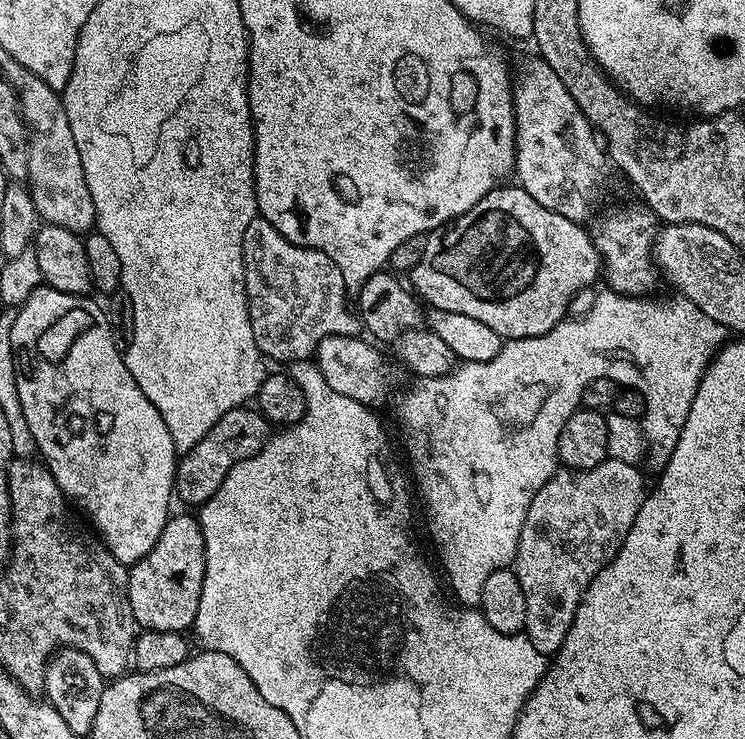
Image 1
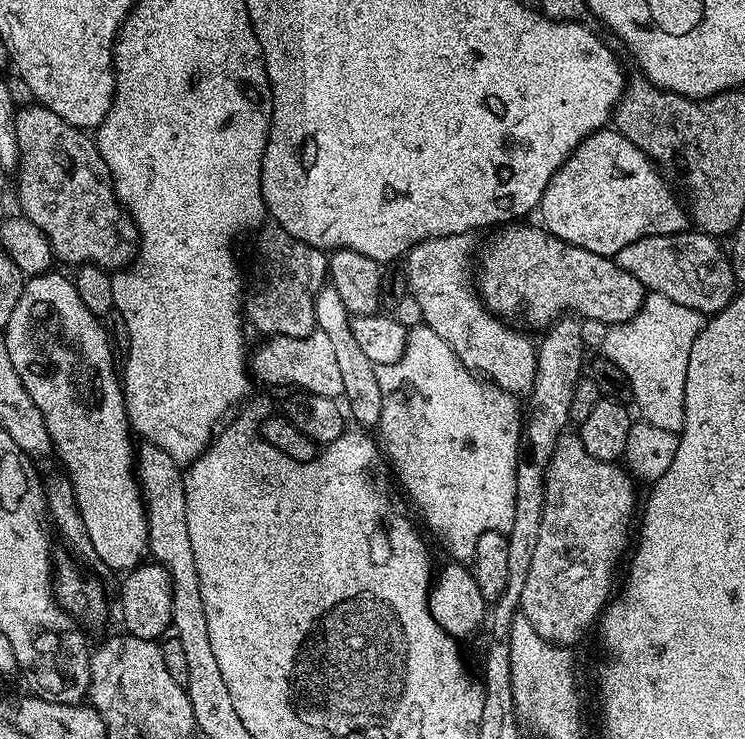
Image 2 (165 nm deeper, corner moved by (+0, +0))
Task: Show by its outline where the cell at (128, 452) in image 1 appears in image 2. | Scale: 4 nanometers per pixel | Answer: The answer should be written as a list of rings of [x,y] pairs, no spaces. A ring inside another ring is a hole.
[[[56,270],[43,272],[40,276],[33,276],[25,283],[22,296],[18,299],[18,304],[14,308],[14,314],[10,317],[10,322],[3,329],[2,338],[8,347],[10,362],[14,362],[14,370],[18,370],[18,378],[22,378],[22,386],[26,386],[26,394],[34,401],[34,406],[42,414],[42,422],[46,424],[46,430],[52,439],[52,452],[60,459],[63,471],[69,478],[73,486],[74,498],[77,500],[78,510],[81,512],[82,520],[86,524],[86,532],[90,536],[91,545],[94,546],[95,553],[101,565],[113,568],[119,574],[127,573],[145,559],[148,552],[148,523],[146,522],[146,510],[144,509],[144,498],[140,494],[140,482],[136,478],[136,452],[134,444],[134,433],[128,423],[128,411],[124,405],[124,390],[122,380],[119,375],[112,373],[112,348],[108,345],[110,336],[105,331],[103,323],[92,313],[82,306],[82,298],[78,298],[78,290],[71,279],[59,276]]]

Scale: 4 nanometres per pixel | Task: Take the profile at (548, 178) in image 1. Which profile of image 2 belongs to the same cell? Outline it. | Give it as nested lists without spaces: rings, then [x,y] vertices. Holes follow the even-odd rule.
[[[605,126],[597,132],[591,132],[550,178],[540,199],[538,216],[544,219],[542,224],[549,236],[557,236],[566,242],[582,246],[584,250],[614,258],[622,246],[630,246],[630,242],[638,242],[638,238],[678,234],[689,227],[689,213],[683,203],[676,201],[667,182],[669,183],[665,173],[653,164],[645,152],[634,146],[630,138],[616,131],[615,127]]]

